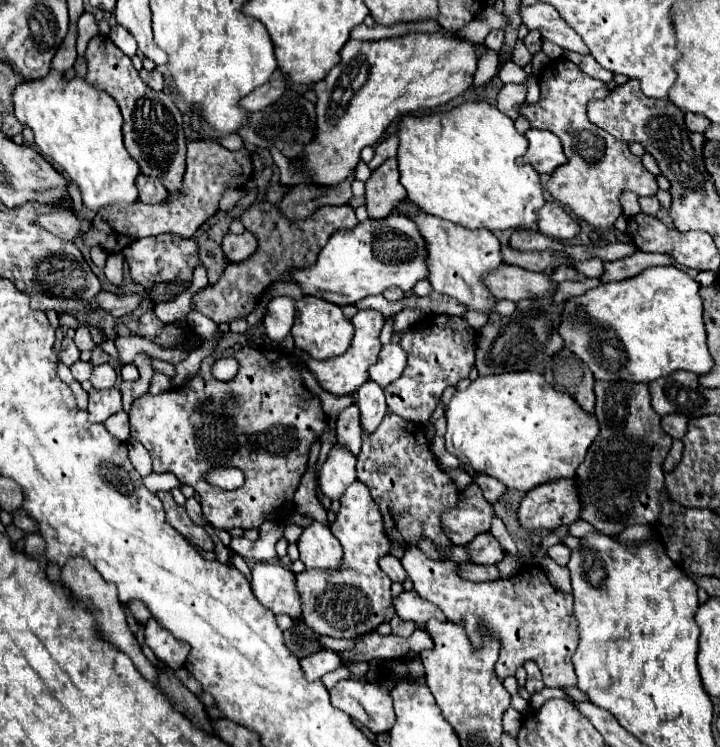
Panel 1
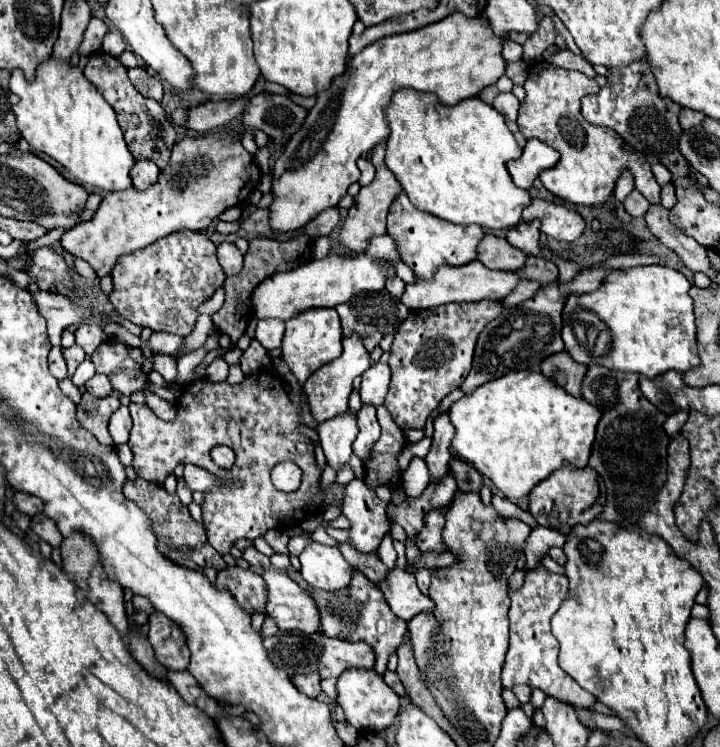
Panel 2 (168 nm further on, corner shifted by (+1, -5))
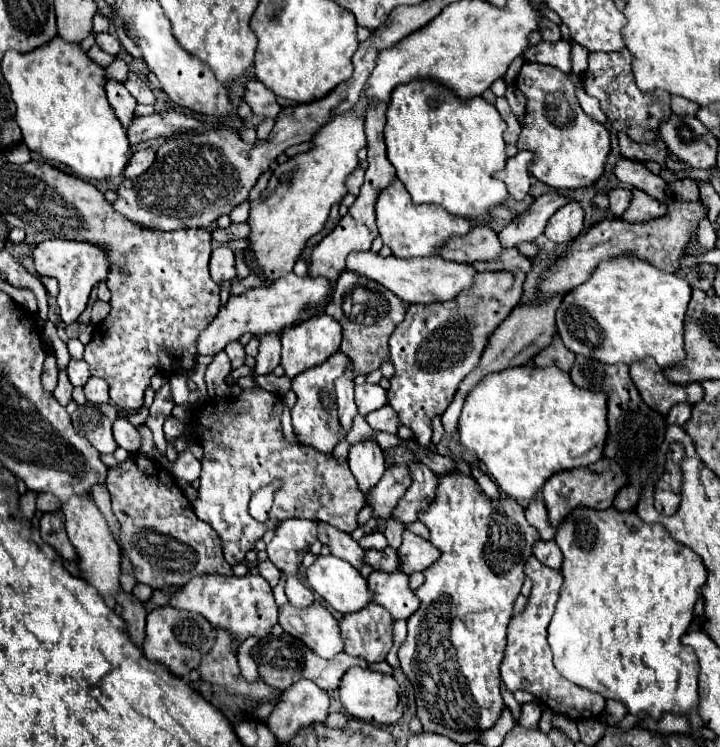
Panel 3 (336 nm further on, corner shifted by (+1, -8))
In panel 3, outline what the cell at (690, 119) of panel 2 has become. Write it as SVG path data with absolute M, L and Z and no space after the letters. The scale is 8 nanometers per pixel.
M673 96L673 100L671 100L671 110L673 110L673 114L677 114L677 116L695 116L697 110L699 110L699 106L697 106L695 102L691 102L691 100L683 100L683 98L679 98L679 96Z

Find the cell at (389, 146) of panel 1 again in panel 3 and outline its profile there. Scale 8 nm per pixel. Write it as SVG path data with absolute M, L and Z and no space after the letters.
M355 168L355 172L351 172L351 176L347 178L347 188L351 194L359 194L361 186L363 186L363 176L365 176L365 168Z

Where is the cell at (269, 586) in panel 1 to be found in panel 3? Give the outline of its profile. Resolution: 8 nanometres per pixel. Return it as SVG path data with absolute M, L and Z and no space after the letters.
M285 602L279 608L279 626L321 658L333 658L343 650L335 616L319 602L307 608L295 608L291 602Z

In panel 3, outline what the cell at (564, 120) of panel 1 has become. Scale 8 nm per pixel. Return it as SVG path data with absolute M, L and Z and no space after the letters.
M525 62L517 76L517 88L527 96L527 112L517 146L539 154L529 172L555 190L579 190L595 184L603 176L611 152L609 132L581 110L575 94L577 84L571 76L553 66Z

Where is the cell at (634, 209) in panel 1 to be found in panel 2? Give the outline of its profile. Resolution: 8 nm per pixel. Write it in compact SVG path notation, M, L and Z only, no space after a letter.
M623 171L621 173L621 177L617 179L617 185L615 185L615 199L617 199L617 203L623 203L623 197L629 193L633 189L633 175L631 175L631 171Z

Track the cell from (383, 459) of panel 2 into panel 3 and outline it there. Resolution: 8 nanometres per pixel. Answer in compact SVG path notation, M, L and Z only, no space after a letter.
M387 404L387 406L383 406L383 408L379 408L379 410L375 410L375 412L371 412L365 420L369 422L369 426L371 426L371 428L375 428L375 430L379 430L379 432L397 434L399 420L397 420L395 410L391 410L391 408L389 408L389 404Z

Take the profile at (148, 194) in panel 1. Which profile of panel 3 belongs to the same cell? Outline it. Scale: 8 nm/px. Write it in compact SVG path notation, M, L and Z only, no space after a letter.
M151 148L145 150L137 150L133 152L127 168L125 168L125 178L135 178L141 176L143 172L147 172L147 168L151 168L151 164L155 162L155 154Z

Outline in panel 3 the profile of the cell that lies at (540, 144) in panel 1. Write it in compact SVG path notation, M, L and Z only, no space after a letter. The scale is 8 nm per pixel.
M521 150L517 156L507 160L507 166L495 174L495 178L503 180L507 184L509 196L515 200L523 200L529 192L531 180L529 180L529 164L535 160L535 152Z

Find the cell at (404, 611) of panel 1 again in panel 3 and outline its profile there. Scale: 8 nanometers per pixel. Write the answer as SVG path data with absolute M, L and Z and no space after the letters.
M371 572L367 584L373 592L373 602L385 606L395 620L407 620L421 604L409 588L409 576L403 572Z

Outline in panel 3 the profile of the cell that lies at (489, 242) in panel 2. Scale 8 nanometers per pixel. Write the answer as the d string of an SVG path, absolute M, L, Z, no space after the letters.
M477 226L467 236L455 236L441 248L441 258L453 262L487 262L501 256L497 234L489 226Z

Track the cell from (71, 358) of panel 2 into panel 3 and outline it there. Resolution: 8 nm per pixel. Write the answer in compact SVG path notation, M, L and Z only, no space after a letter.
M63 368L63 370L59 372L59 384L57 384L57 388L53 390L53 396L59 400L59 404L67 406L67 402L71 400L71 390L73 390L73 386L71 386L71 382L69 382L69 378L67 378L67 370Z

